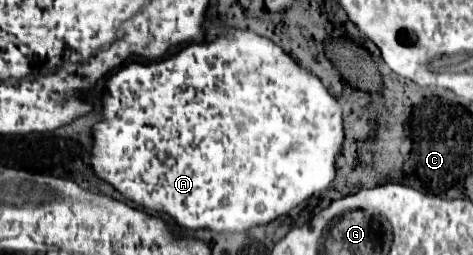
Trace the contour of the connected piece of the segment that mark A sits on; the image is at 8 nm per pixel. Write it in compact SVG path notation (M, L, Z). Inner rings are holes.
M232 28L226 34L216 36L214 40L202 40L198 44L188 44L180 52L172 54L170 58L162 58L160 62L150 62L150 64L128 62L126 66L118 68L118 72L114 72L104 84L102 120L92 126L90 136L92 136L90 168L94 176L108 182L128 202L134 202L136 206L150 210L150 212L164 210L164 214L168 214L172 222L176 220L174 224L184 230L208 228L214 234L242 234L256 226L266 226L286 216L292 208L296 208L298 204L302 204L316 192L326 190L332 184L332 180L336 178L336 162L344 148L342 146L344 144L344 120L342 120L340 102L328 92L328 88L322 84L322 80L314 72L310 72L308 68L302 68L292 56L288 56L272 40L258 36L252 30ZM310 158L312 160L322 158L324 168L308 168Z

